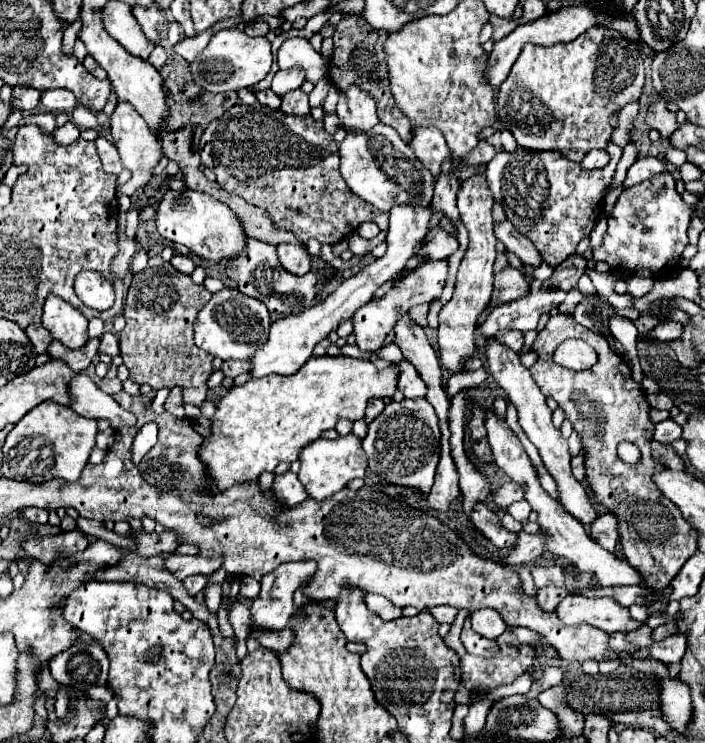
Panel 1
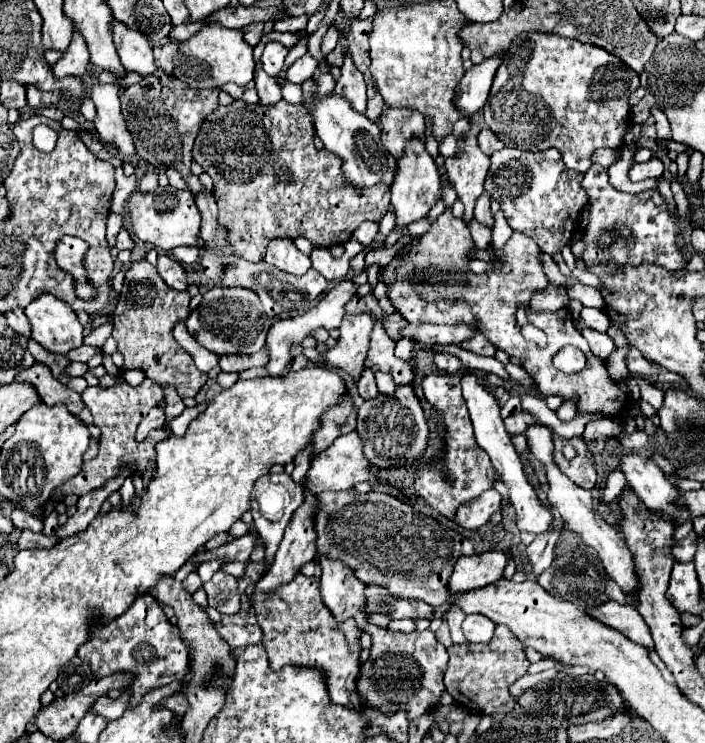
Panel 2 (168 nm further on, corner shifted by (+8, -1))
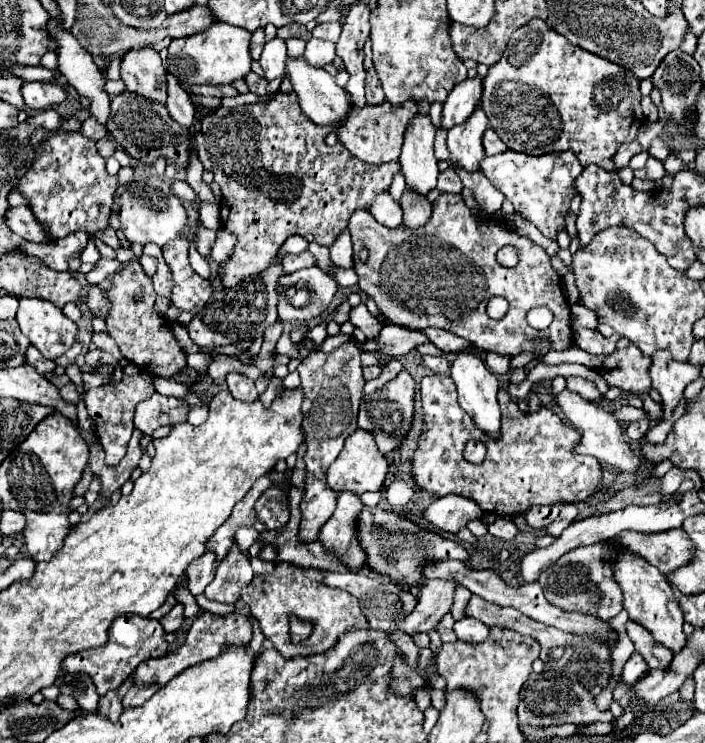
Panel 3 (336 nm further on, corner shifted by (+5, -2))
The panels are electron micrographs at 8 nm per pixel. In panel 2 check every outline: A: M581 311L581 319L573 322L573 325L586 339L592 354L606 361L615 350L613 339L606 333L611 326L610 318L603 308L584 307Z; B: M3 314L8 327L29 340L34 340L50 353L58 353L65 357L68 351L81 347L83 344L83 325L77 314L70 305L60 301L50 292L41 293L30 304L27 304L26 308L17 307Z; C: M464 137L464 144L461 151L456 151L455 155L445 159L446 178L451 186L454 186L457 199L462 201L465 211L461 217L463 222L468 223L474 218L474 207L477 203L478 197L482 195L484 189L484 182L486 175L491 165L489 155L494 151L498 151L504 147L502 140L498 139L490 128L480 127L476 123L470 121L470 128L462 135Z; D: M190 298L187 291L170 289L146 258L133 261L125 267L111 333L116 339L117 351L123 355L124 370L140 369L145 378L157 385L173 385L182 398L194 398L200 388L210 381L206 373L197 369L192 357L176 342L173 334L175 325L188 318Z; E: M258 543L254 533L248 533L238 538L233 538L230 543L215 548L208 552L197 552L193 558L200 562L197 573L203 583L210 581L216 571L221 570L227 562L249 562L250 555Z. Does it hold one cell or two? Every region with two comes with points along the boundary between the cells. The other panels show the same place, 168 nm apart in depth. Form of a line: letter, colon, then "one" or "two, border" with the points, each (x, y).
A: two, border (581, 319), (587, 326), (605, 333)
B: two, border (24, 308), (23, 311), (30, 328), (29, 337)
C: two, border (482, 129), (476, 139), (478, 146), (488, 155)
D: one
E: two, border (227, 561), (221, 557), (200, 563)

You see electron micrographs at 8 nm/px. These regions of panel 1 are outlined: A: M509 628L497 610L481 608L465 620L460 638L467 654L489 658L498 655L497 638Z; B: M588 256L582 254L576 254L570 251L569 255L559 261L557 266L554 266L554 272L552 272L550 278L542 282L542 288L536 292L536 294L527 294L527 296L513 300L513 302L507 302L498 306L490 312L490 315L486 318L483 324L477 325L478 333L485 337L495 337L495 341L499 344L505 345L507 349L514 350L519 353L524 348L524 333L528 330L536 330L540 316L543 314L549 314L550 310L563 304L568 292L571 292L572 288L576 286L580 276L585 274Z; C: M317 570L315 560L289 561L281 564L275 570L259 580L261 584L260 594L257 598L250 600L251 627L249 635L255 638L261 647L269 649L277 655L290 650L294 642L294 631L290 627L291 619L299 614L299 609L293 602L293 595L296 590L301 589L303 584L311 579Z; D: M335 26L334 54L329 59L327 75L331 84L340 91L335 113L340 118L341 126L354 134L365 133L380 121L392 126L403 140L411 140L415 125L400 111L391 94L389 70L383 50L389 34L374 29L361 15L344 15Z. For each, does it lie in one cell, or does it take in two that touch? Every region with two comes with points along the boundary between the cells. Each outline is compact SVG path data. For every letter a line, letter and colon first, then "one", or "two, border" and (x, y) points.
A: two, border (470, 619), (470, 626), (475, 631), (483, 637), (496, 640)
B: two, border (523, 333), (516, 329), (502, 329), (495, 336)
C: two, border (289, 626), (278, 630), (261, 630), (255, 638)
D: two, border (340, 91), (350, 85), (358, 85), (373, 99), (375, 112), (379, 120)

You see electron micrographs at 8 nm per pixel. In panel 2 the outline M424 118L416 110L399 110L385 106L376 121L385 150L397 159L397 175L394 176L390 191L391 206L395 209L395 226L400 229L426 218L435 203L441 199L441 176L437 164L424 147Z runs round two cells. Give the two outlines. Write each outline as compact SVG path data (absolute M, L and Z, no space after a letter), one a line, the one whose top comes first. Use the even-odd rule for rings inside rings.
M385 106L378 117L378 127L384 148L395 159L401 157L410 138L424 141L425 116L416 110L394 109Z
M410 138L405 151L397 159L397 175L391 186L391 206L395 209L395 226L405 229L407 226L426 218L435 203L441 199L441 176L437 164L426 151L420 138Z

